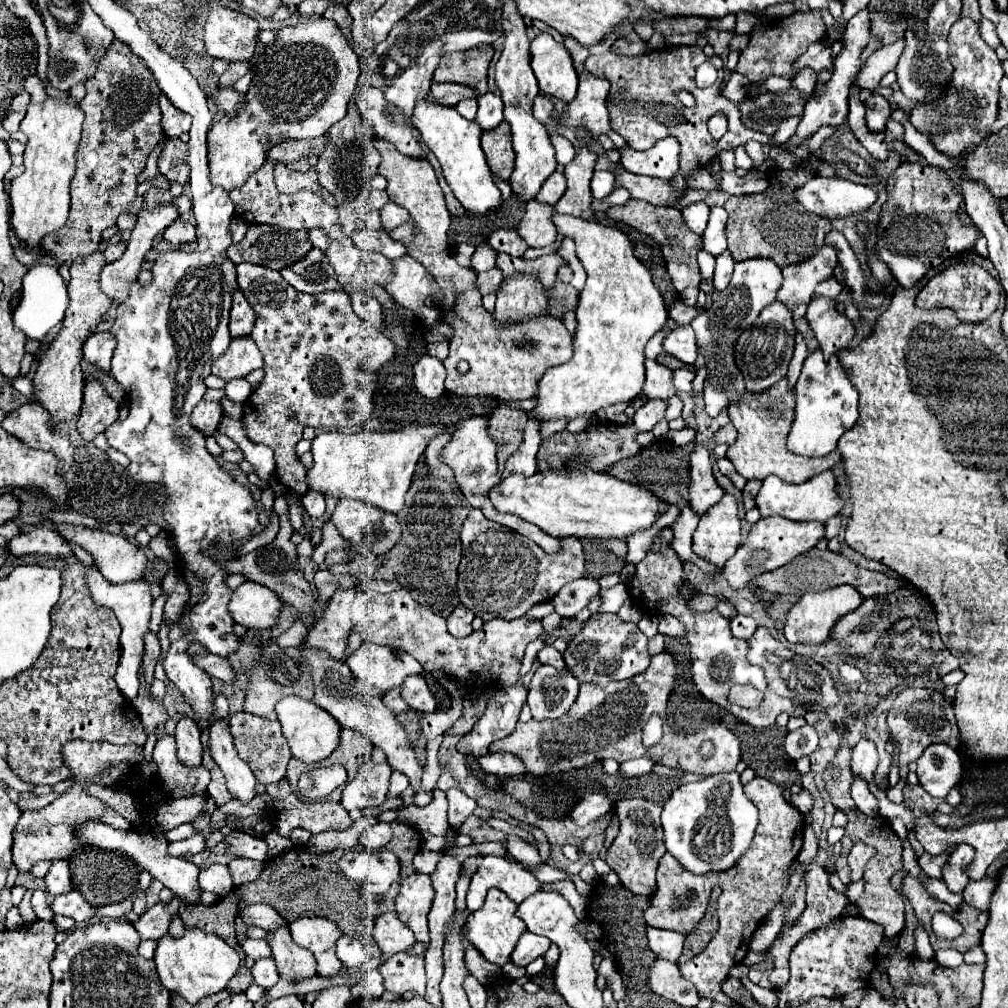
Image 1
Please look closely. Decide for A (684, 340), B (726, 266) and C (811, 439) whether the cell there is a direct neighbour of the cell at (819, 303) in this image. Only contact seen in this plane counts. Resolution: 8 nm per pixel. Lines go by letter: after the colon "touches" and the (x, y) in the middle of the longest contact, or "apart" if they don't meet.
A: apart
B: apart
C: touches (824, 355)

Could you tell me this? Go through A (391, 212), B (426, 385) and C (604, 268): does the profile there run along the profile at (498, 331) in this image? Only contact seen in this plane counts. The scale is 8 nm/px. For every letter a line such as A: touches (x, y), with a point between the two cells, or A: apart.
A: touches (405, 209)
B: touches (445, 377)
C: touches (553, 366)

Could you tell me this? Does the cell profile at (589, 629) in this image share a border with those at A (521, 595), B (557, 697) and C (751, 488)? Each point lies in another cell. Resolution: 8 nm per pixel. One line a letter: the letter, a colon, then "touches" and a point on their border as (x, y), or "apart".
A: apart
B: touches (572, 675)
C: apart

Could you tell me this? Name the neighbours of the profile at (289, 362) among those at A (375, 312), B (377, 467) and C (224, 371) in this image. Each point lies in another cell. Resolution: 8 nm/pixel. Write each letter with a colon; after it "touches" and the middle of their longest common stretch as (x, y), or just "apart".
A: touches (359, 316)
B: touches (306, 480)
C: touches (258, 350)

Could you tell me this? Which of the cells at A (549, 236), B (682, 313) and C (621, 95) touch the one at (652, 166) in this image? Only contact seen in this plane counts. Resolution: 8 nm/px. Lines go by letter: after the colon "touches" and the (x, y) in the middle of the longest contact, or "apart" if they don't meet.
A: apart
B: apart
C: touches (654, 144)

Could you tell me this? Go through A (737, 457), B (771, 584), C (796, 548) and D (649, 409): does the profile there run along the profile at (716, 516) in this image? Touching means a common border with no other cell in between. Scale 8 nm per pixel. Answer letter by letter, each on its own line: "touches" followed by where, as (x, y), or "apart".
A: apart
B: apart
C: touches (731, 556)
D: apart

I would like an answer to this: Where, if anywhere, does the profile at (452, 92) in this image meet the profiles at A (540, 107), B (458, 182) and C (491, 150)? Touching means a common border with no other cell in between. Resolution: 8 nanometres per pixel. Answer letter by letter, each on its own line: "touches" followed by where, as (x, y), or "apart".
A: apart
B: touches (438, 101)
C: apart

